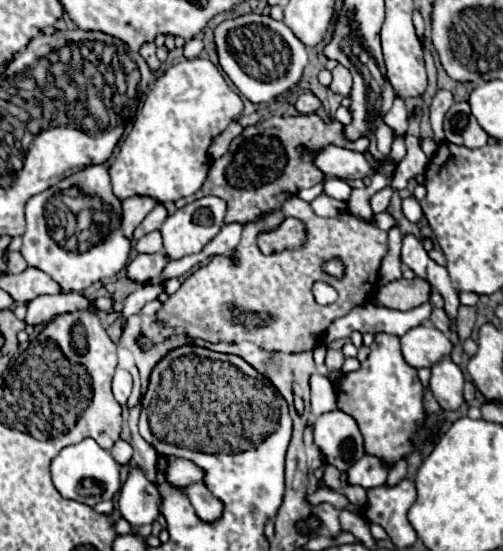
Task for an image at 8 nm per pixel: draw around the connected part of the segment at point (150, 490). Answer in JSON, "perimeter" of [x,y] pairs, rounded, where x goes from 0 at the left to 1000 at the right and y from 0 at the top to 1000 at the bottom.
{"perimeter":[[[264,848],[237,895],[237,927],[264,956],[304,949],[316,938],[324,902],[316,884],[292,862]]]}

